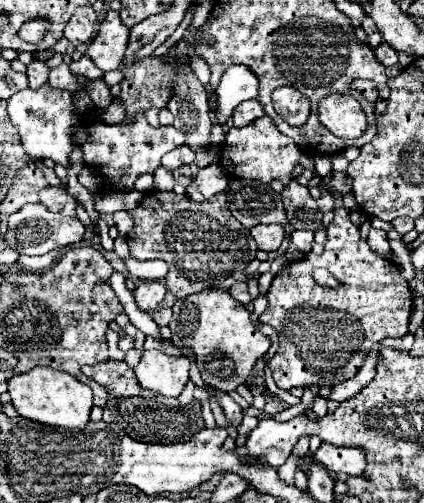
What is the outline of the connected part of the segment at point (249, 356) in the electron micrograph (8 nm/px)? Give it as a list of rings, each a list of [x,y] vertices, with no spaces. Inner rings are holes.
[[[211,288],[189,294],[173,304],[173,318],[169,322],[171,342],[175,346],[191,346],[201,378],[217,390],[231,392],[247,382],[255,362],[269,350],[269,336],[261,334],[251,322],[247,308],[237,302],[227,290]]]

